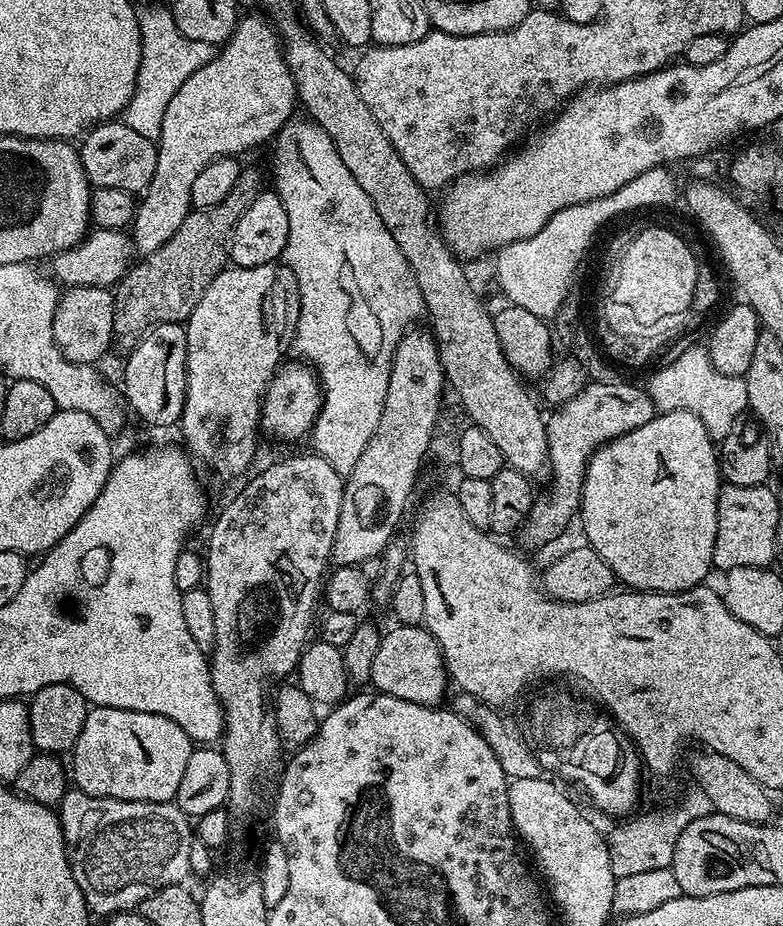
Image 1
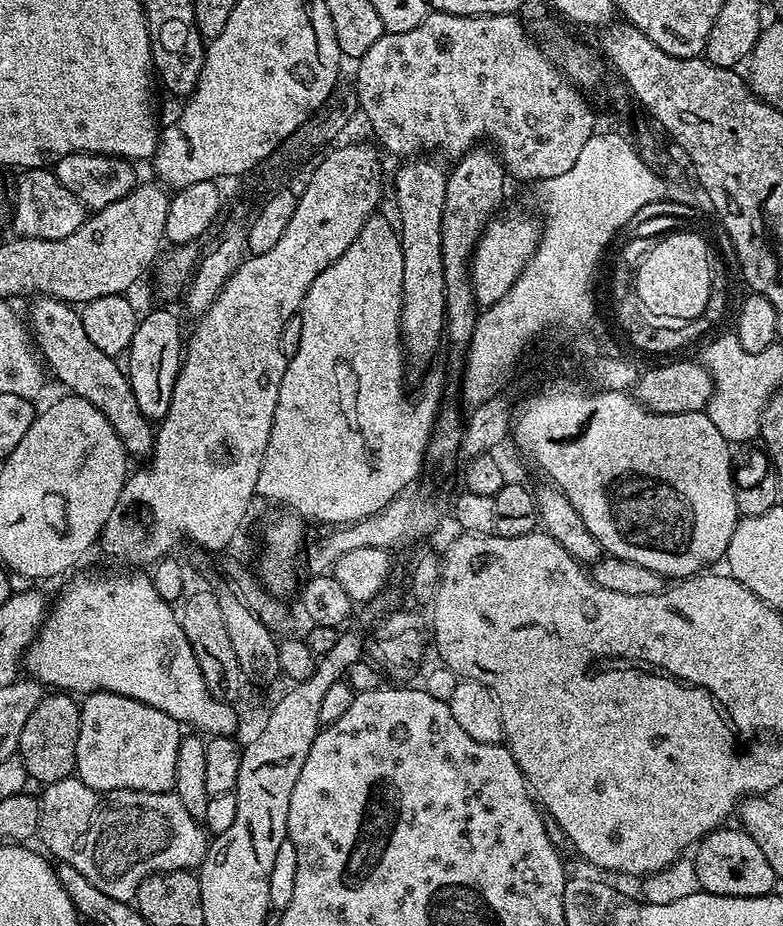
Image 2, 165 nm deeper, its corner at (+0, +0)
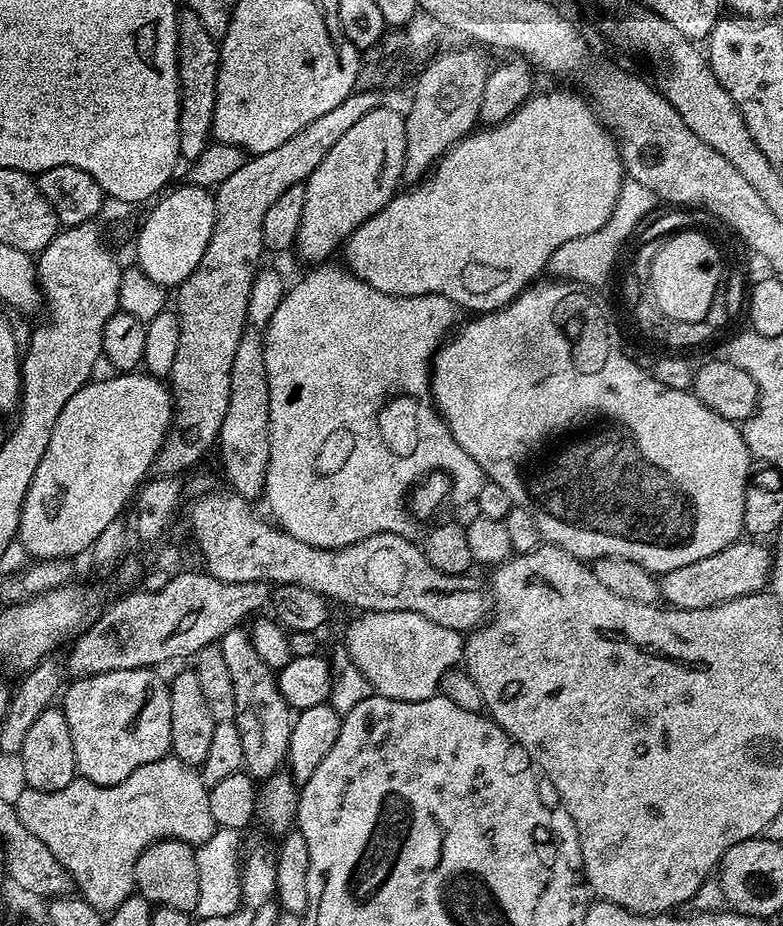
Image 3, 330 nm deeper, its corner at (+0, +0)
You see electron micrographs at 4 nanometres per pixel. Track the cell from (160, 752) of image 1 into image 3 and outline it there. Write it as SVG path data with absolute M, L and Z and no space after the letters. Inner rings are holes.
M152 668L110 670L97 676L81 676L67 685L62 711L70 726L70 738L74 738L76 771L83 779L114 786L130 778L138 766L169 755L169 685L154 673Z

